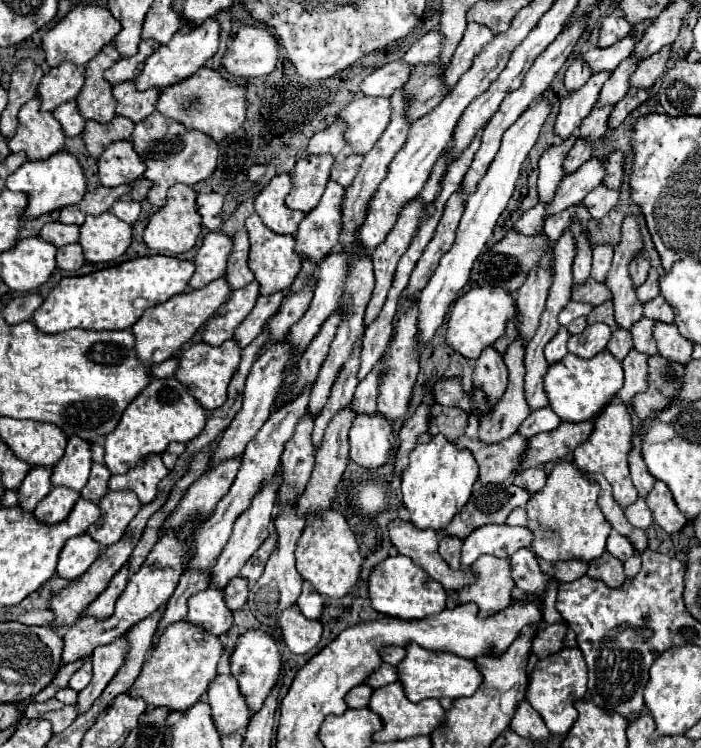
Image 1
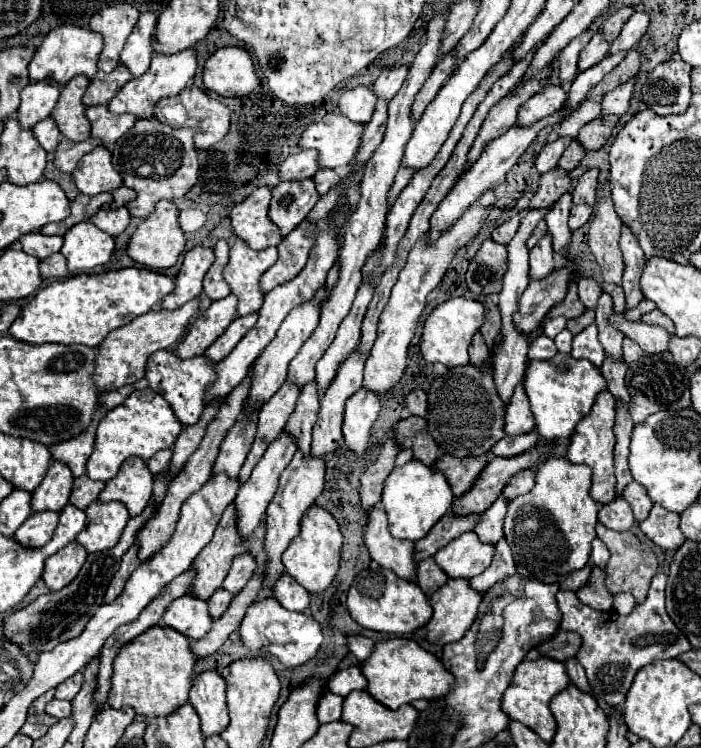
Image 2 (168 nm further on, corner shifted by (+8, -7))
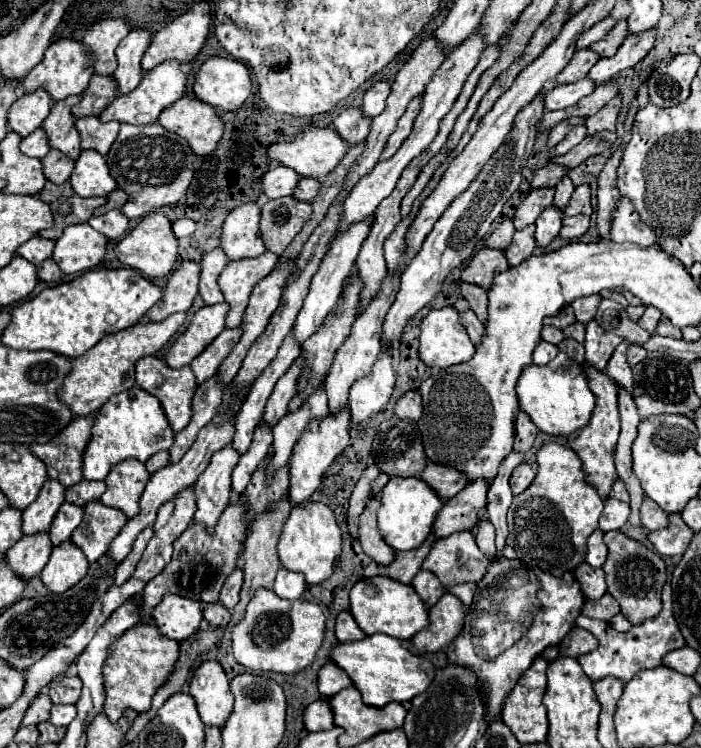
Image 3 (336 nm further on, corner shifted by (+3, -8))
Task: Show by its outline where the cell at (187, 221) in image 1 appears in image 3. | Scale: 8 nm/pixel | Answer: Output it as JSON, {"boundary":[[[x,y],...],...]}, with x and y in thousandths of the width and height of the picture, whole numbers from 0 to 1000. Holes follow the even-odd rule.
{"boundary":[[[213,285],[204,290],[204,295],[167,325],[164,330],[167,346],[195,362],[201,362],[207,370],[235,370],[247,362],[247,354],[252,352],[255,336],[252,336],[252,317],[244,306],[244,295],[230,285]]]}

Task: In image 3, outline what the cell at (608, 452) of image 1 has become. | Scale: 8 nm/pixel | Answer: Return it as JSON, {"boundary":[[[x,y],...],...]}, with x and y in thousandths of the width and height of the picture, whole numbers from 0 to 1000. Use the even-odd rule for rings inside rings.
{"boundary":[[[837,491],[837,504],[840,504],[840,517],[843,523],[852,528],[852,541],[846,547],[846,555],[840,560],[840,566],[823,576],[820,582],[812,584],[812,598],[826,608],[826,614],[832,616],[832,627],[837,632],[837,643],[852,654],[852,659],[857,664],[869,664],[869,656],[874,651],[874,646],[880,643],[877,635],[877,622],[874,622],[874,611],[877,611],[877,592],[883,584],[883,549],[880,549],[880,512],[866,504],[863,499]]]}

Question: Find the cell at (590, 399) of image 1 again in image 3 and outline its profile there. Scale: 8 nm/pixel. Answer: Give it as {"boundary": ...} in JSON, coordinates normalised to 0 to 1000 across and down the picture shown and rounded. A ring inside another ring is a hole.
{"boundary":[[[803,472],[775,491],[763,485],[749,491],[738,509],[738,531],[743,547],[757,557],[769,576],[783,582],[815,582],[832,574],[849,547],[849,528],[840,520],[835,491],[820,485],[820,480],[809,480]]]}

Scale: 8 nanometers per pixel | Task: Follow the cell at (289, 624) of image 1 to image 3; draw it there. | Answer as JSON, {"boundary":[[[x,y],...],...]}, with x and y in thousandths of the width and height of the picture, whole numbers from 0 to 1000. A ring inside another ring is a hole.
{"boundary":[[[369,787],[352,809],[350,828],[332,838],[332,876],[335,881],[364,900],[424,900],[447,886],[464,849],[464,822],[452,806],[432,801],[398,801],[387,787]]]}

